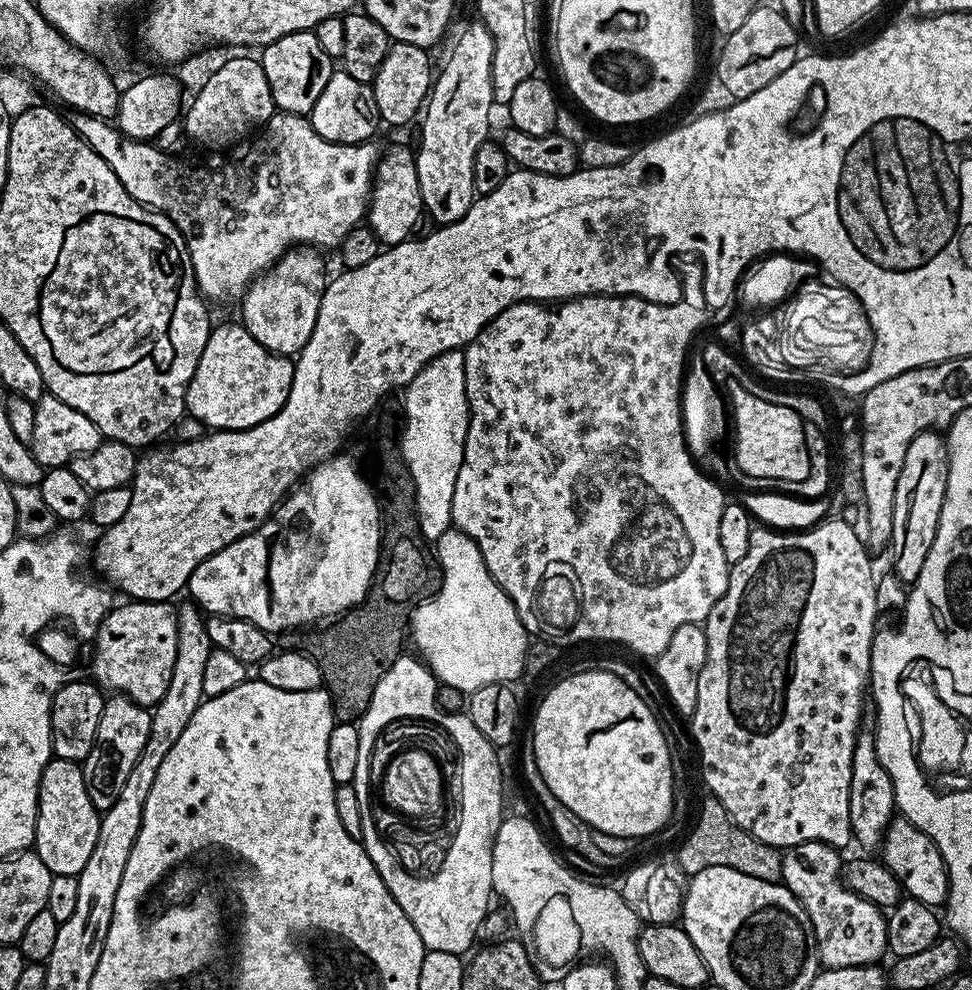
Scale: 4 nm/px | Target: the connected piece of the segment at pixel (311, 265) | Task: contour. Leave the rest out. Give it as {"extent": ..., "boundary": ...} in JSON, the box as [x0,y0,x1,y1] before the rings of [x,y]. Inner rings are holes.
{"extent":[240,246,326,357],"boundary":[[[293,246],[244,292],[240,312],[244,329],[266,350],[279,356],[295,357],[310,342],[314,322],[318,322],[318,306],[326,287],[324,260],[311,246]]]}

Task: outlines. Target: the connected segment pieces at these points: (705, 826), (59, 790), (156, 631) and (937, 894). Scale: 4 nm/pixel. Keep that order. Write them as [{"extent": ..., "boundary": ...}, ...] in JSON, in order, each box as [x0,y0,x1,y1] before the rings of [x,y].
[{"extent":[674,794,783,882],"boundary":[[[708,794],[705,797],[694,828],[681,844],[677,856],[674,856],[675,863],[683,870],[685,877],[691,878],[709,866],[728,866],[751,877],[778,882],[782,874],[783,853],[737,827],[716,796]]]},{"extent":[34,758,101,876],"boundary":[[[53,758],[40,779],[40,797],[36,803],[36,839],[34,851],[42,862],[51,870],[53,876],[79,876],[82,866],[86,866],[90,854],[94,851],[94,842],[98,842],[98,826],[101,813],[90,802],[90,794],[86,794],[83,767],[74,760],[57,760]]]},{"extent":[92,600,178,706],"boundary":[[[137,600],[135,602],[127,602],[121,606],[113,607],[112,611],[108,613],[108,617],[100,624],[100,631],[96,634],[94,641],[94,647],[96,647],[96,653],[92,656],[92,672],[95,683],[99,685],[101,689],[111,690],[113,693],[121,696],[129,696],[134,702],[143,704],[145,706],[155,706],[156,703],[162,698],[162,694],[166,694],[166,686],[170,686],[170,674],[174,670],[174,658],[178,654],[178,622],[176,621],[176,608],[171,603],[161,602],[158,600]]]},{"extent":[878,818,948,909],"boundary":[[[893,818],[884,831],[884,841],[878,849],[882,863],[898,878],[903,895],[926,906],[939,909],[948,902],[948,867],[934,842],[918,826],[903,818]]]}]

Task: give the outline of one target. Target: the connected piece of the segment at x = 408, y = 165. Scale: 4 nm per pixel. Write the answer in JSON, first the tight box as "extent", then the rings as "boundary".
{"extent":[366,148,422,245],"boundary":[[[392,148],[385,151],[376,166],[372,182],[372,195],[366,213],[367,227],[380,240],[381,245],[401,244],[417,231],[416,223],[422,217],[420,191],[418,190],[418,170],[413,149]]]}

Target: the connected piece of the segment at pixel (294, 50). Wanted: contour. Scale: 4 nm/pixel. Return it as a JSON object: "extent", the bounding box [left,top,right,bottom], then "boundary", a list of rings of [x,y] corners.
{"extent":[258,31,334,116],"boundary":[[[315,31],[286,34],[272,44],[263,45],[261,52],[264,53],[259,53],[258,59],[265,70],[275,107],[299,116],[311,113],[318,94],[326,90],[326,82],[330,82],[334,71],[334,58],[322,50]]]}

